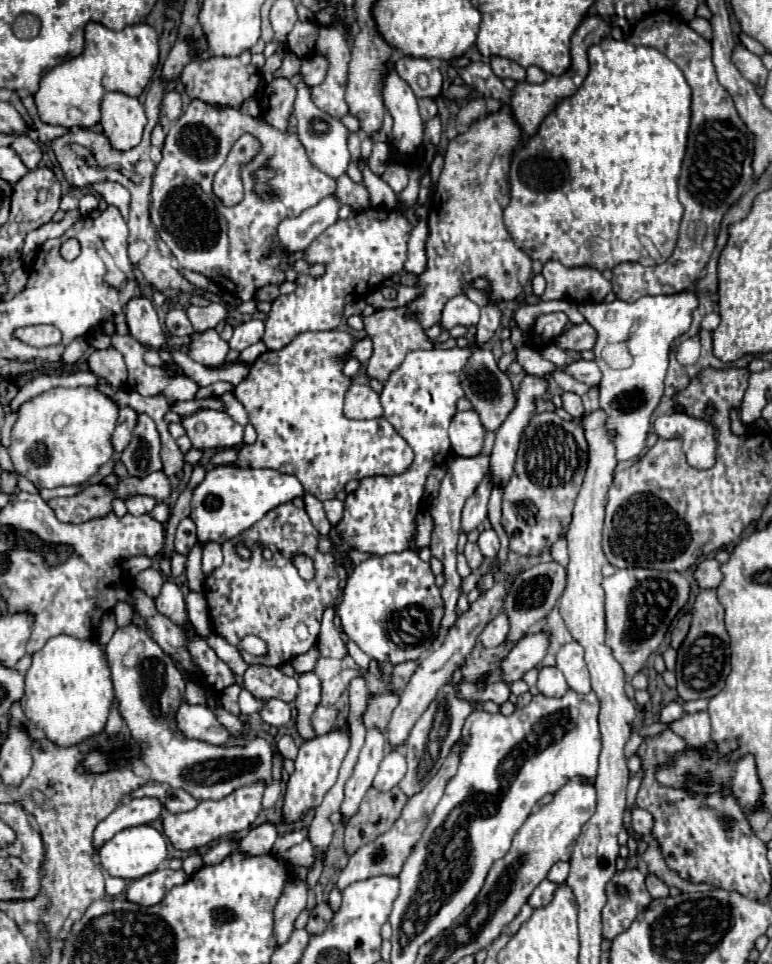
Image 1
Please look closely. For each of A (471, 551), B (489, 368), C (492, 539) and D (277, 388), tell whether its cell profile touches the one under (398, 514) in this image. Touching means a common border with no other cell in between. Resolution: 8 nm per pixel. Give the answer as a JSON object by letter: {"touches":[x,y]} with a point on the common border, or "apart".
{"A":"apart","B":{"touches":[465,366]},"C":"apart","D":{"touches":[405,441]}}

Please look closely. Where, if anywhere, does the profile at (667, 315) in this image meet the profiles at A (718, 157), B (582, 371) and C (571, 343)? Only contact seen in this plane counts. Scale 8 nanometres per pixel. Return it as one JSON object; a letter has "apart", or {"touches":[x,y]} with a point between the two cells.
{"A":{"touches":[653,294]},"B":{"touches":[600,370]},"C":{"touches":[595,331]}}

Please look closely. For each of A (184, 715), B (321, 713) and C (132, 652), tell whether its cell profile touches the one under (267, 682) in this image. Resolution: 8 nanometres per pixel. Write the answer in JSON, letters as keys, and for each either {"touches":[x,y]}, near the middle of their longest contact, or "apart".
{"A":"apart","B":"apart","C":"apart"}

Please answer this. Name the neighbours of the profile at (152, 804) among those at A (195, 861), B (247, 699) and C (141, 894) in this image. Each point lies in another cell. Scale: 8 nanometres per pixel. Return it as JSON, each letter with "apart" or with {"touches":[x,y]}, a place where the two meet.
{"A":"apart","B":"apart","C":"apart"}

